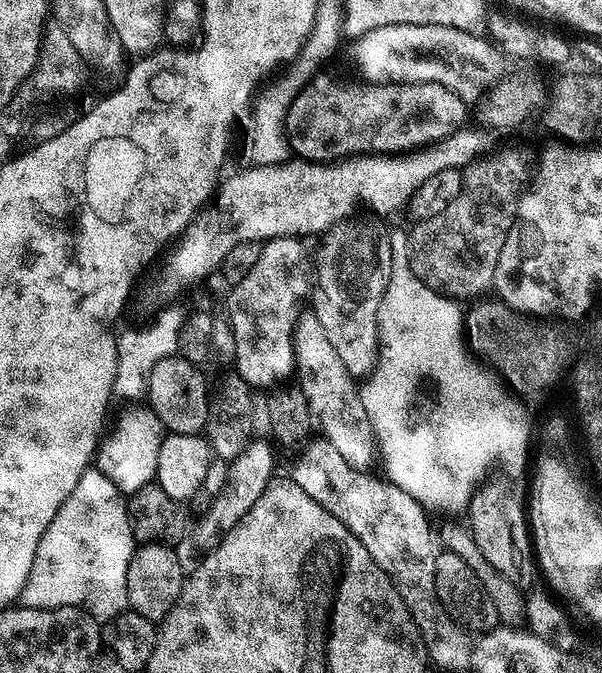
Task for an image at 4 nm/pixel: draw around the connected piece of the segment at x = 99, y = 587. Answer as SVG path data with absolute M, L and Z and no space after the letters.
M89 466L82 474L82 478L78 478L78 486L74 486L74 494L70 494L70 498L66 498L66 502L62 502L62 510L58 510L58 514L54 516L54 522L50 522L50 526L46 526L46 534L42 534L42 538L38 542L38 554L34 554L34 566L30 566L30 578L26 578L26 586L20 592L23 607L61 608L62 606L74 606L75 608L83 608L91 616L96 617L97 621L111 622L115 620L121 612L128 608L126 570L130 566L133 551L132 523L128 517L128 500L125 493L120 492L118 486L114 486L114 482L110 482L110 478L106 478L106 474L102 474L99 468Z

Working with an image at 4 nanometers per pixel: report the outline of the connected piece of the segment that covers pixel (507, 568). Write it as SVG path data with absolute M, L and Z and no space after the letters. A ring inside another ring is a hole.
M477 487L466 509L467 527L482 555L494 565L494 570L511 580L523 582L532 576L532 540L528 537L528 520L520 500L508 488Z

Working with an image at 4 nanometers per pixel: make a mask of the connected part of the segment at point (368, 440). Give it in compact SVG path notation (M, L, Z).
M309 315L305 321L297 325L294 337L296 345L296 367L295 373L300 374L299 391L303 393L308 403L308 410L312 413L315 423L324 431L324 436L332 446L331 451L335 455L342 457L351 468L361 470L371 469L372 463L377 463L378 449L376 447L376 435L370 426L370 418L366 414L364 397L361 389L356 389L357 381L349 375L348 371L342 366L342 360L334 351L334 346L326 338L326 330L322 330L322 322L318 322L316 315Z

